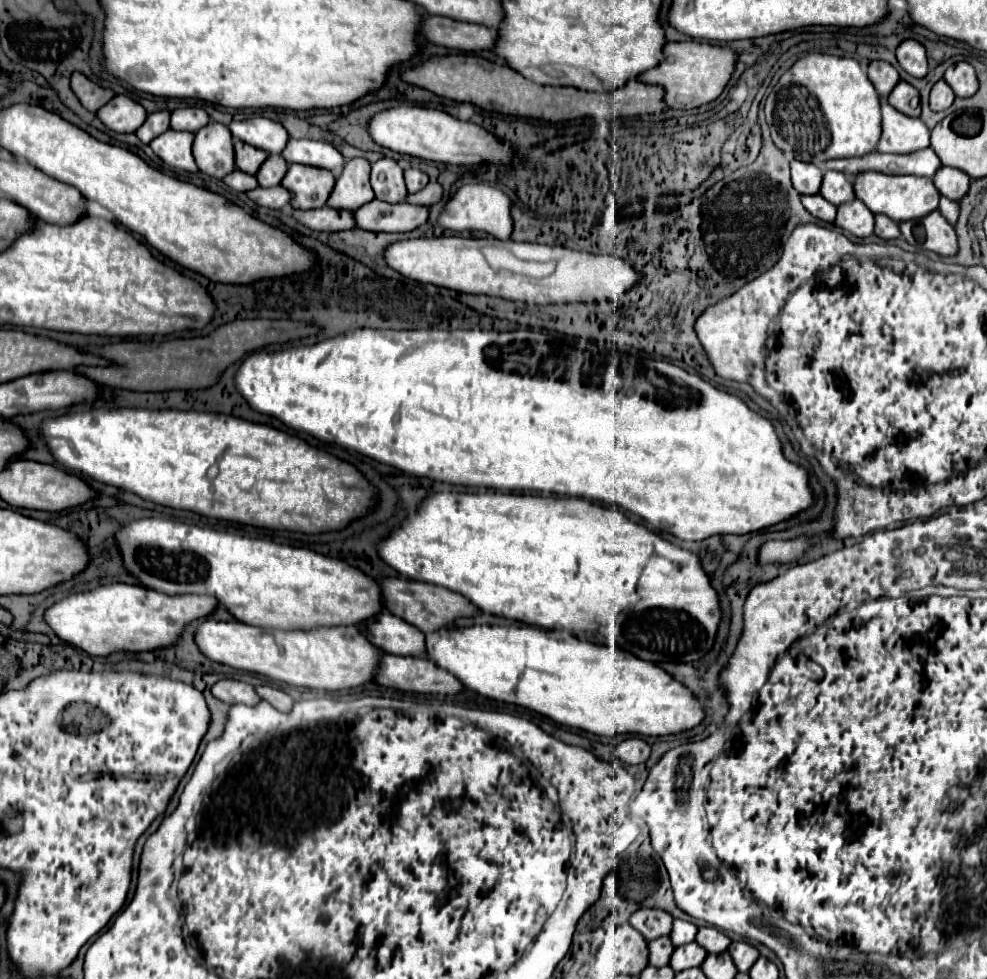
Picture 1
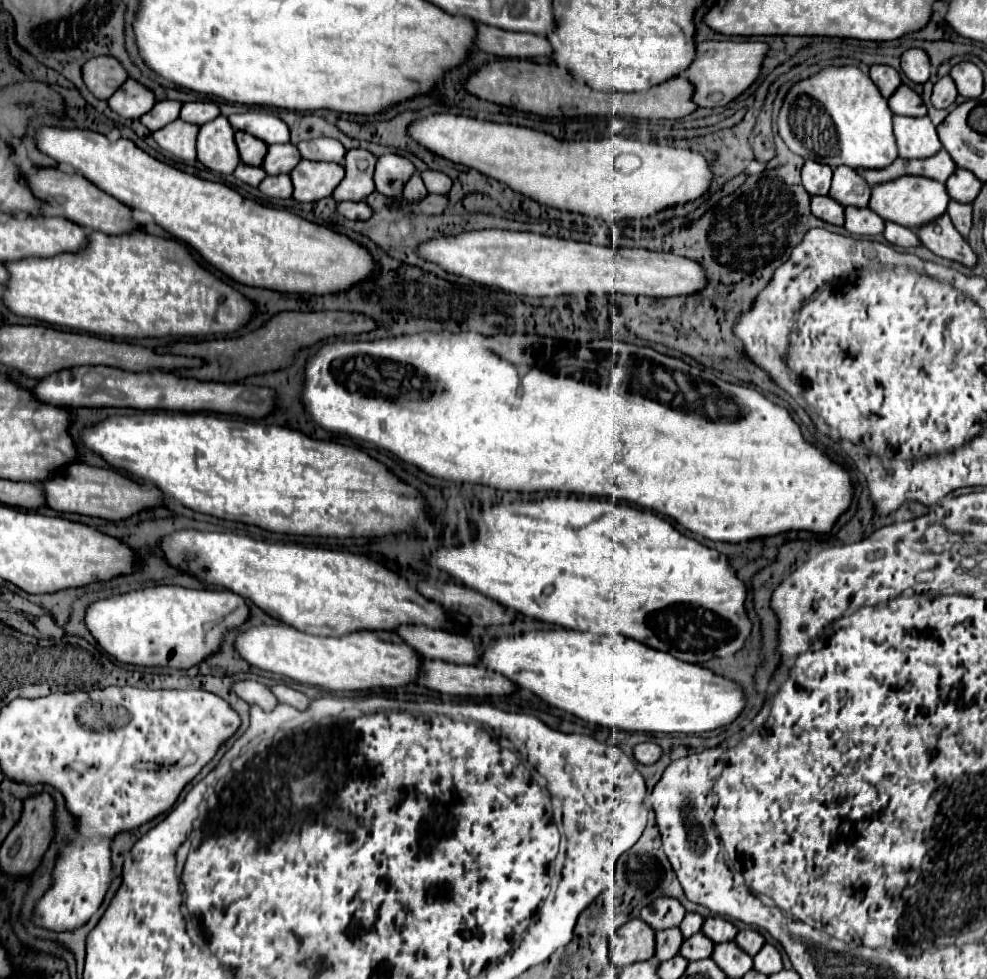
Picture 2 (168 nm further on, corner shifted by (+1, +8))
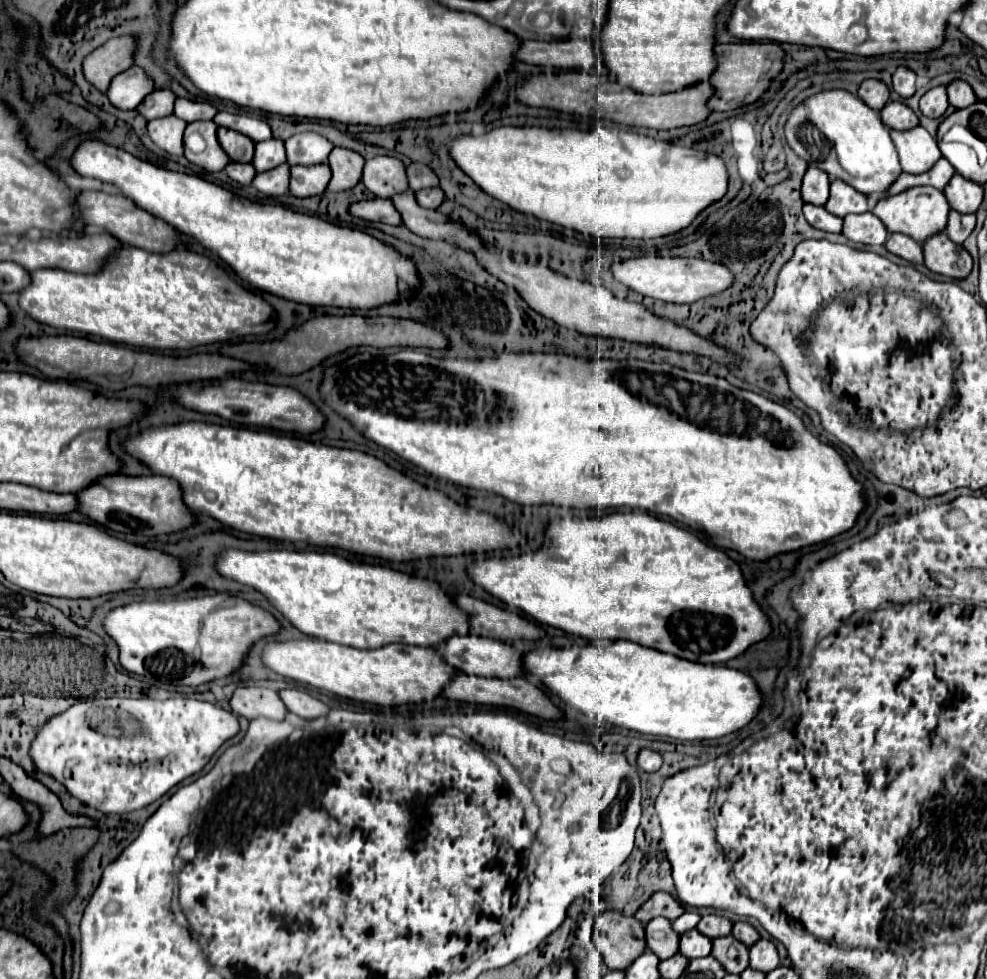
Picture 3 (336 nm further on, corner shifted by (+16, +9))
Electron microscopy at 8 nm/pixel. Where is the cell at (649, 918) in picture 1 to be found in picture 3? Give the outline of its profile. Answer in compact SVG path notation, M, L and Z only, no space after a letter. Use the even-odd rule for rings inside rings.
M658 892L648 898L648 902L642 906L640 912L634 914L634 918L640 920L642 924L646 924L648 920L654 920L658 916L664 916L668 920L676 920L682 912L684 912L684 908L674 896L670 896L666 892Z

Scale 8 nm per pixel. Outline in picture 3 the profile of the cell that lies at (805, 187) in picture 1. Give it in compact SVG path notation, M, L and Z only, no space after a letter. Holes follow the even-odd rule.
M810 166L806 170L806 174L802 178L802 186L800 186L802 200L822 206L828 200L828 184L830 184L828 174L824 174L824 170L820 170L820 168Z

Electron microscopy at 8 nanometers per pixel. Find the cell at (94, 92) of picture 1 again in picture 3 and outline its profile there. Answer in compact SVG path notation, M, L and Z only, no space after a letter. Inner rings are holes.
M130 36L108 40L104 46L84 58L84 78L100 92L106 92L110 80L132 66L132 50L134 38Z

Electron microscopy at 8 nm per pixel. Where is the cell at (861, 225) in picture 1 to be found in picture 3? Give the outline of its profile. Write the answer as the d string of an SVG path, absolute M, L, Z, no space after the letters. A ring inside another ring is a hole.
M870 212L848 214L844 218L842 234L852 242L862 242L862 244L884 244L888 236L884 224Z

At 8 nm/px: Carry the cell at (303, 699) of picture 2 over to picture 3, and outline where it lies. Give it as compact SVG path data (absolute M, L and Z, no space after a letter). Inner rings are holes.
M280 690L278 696L282 698L282 702L286 704L286 708L294 714L298 714L300 718L318 718L318 716L324 716L328 712L328 706L322 704L320 700L312 698L310 694L302 692L302 690Z

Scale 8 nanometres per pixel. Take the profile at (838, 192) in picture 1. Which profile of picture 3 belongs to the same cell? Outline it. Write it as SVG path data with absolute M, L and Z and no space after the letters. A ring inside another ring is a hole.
M834 180L834 182L830 182L830 196L828 196L828 202L824 204L824 208L834 216L844 218L846 214L868 212L868 202L866 202L866 196L856 192L852 186L848 186L840 180Z

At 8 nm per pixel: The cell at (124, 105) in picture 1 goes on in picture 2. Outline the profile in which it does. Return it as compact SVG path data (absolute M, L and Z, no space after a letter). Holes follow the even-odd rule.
M127 79L111 97L109 97L109 107L119 113L121 117L129 119L139 119L145 115L153 105L155 105L155 95L151 89L141 85L135 79Z

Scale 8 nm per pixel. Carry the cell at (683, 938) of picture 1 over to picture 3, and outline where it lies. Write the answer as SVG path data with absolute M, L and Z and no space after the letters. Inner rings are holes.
M684 912L682 916L678 916L678 918L672 922L672 928L674 928L676 934L684 934L684 932L696 928L698 920L700 920L700 914L696 914L696 912Z

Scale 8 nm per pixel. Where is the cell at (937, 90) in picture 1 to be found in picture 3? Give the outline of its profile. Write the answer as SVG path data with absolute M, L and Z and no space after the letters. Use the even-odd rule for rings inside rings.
M936 86L920 98L920 110L928 118L940 118L946 112L946 108L948 108L948 98L944 86Z

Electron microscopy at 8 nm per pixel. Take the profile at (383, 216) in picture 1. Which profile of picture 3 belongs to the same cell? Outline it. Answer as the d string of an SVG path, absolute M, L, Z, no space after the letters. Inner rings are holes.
M428 188L424 192L418 192L418 204L424 208L438 208L444 200L444 192L440 188Z

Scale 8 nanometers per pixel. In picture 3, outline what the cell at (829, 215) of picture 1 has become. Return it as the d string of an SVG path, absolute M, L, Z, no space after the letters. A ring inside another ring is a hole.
M804 204L802 212L804 212L804 218L808 220L808 224L812 224L818 230L824 230L824 232L840 232L842 230L842 220L838 216L832 216L830 212L826 212L824 206Z

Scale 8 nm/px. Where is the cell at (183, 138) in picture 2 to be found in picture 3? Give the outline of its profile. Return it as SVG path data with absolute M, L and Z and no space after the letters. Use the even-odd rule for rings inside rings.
M166 116L160 120L150 120L148 122L148 136L152 142L166 150L168 154L182 156L182 134L184 134L186 122L176 118L176 116Z

